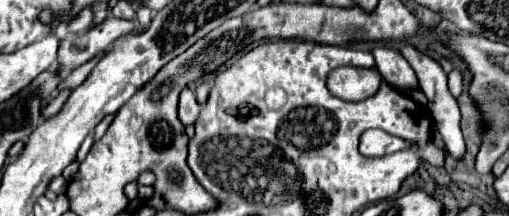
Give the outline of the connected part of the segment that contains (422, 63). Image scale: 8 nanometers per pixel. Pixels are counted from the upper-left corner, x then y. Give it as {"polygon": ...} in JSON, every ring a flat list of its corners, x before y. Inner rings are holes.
{"polygon":[[405,45,405,47,401,49,401,55,409,61,409,65,413,67,413,71,417,73,419,87,421,87,421,91,423,91,423,93,427,95,427,99,429,99,427,109,429,109,429,113,433,115,433,119,437,121,437,129,439,129,439,133,443,135,443,141,445,141,449,153,451,153,455,159,463,159,463,155,465,155,465,141,463,141,461,129,459,129,461,113,459,113,459,107,457,107,455,97,453,97,453,95,449,93,449,89,447,89,447,75,445,75,445,71,441,69,441,65,439,65,437,61,433,61,431,57,419,53,419,51,413,49,411,45]]}

